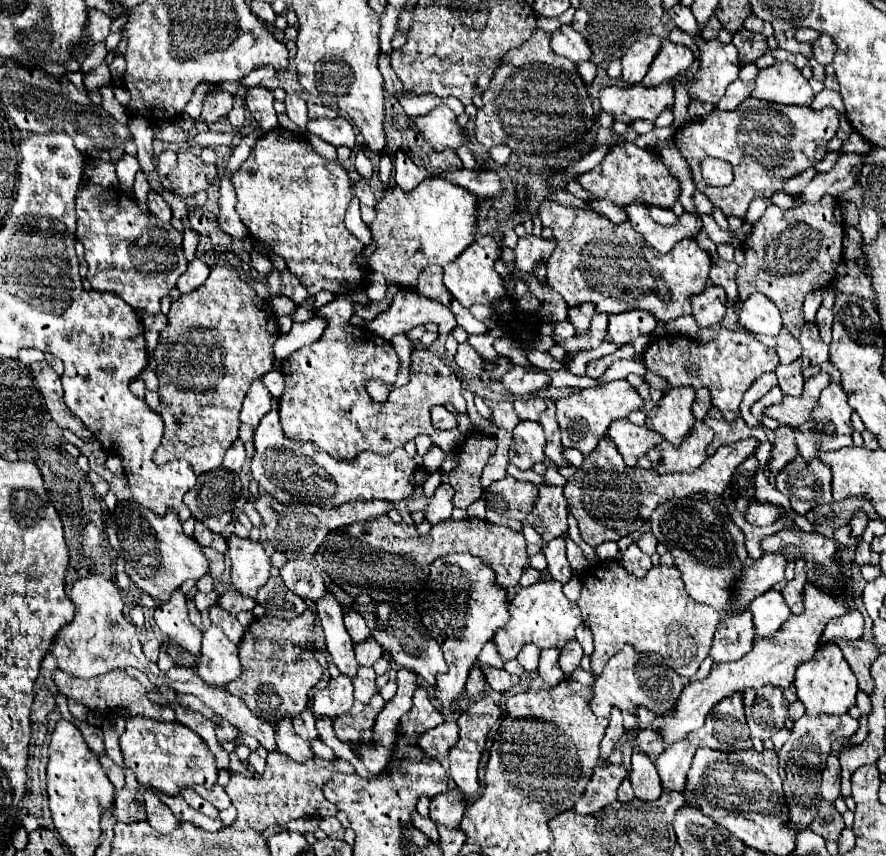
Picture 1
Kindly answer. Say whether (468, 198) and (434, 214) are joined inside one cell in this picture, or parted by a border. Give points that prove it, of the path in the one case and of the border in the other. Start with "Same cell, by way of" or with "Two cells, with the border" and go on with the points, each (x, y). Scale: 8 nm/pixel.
Same cell, by way of (458, 201)

